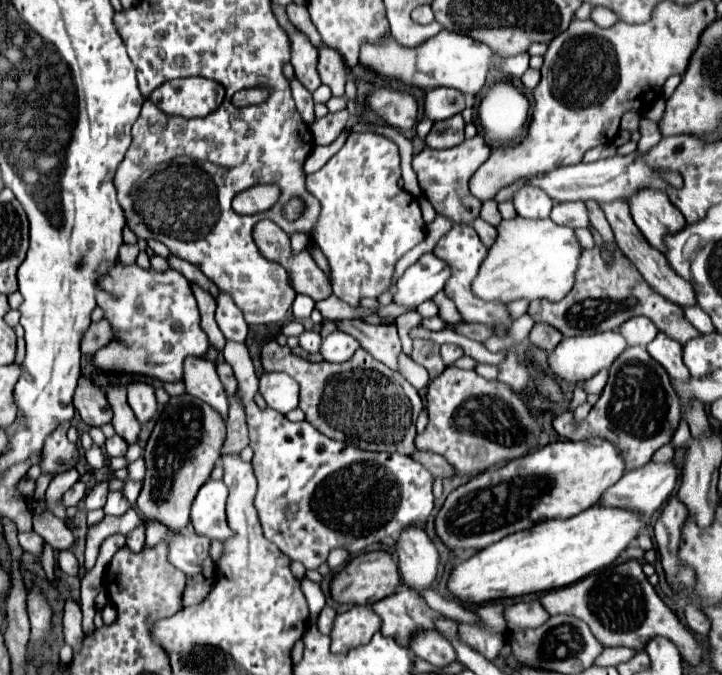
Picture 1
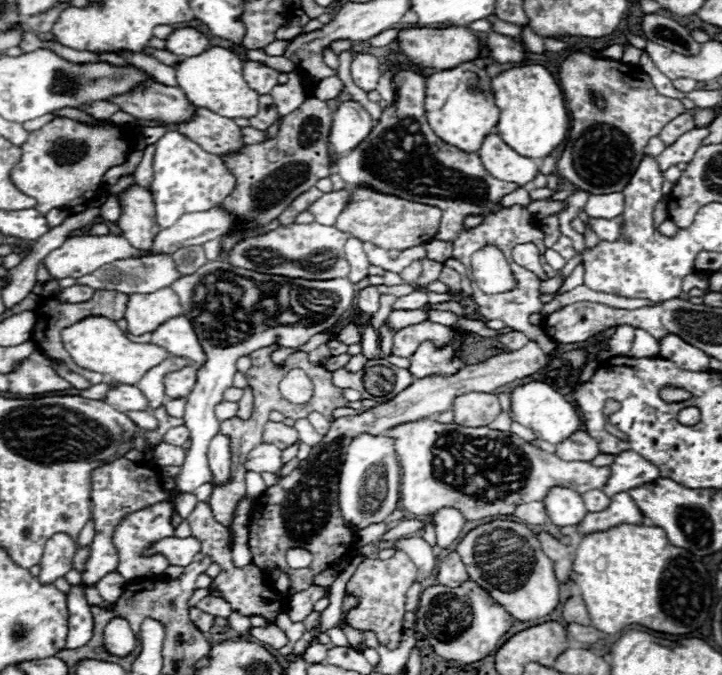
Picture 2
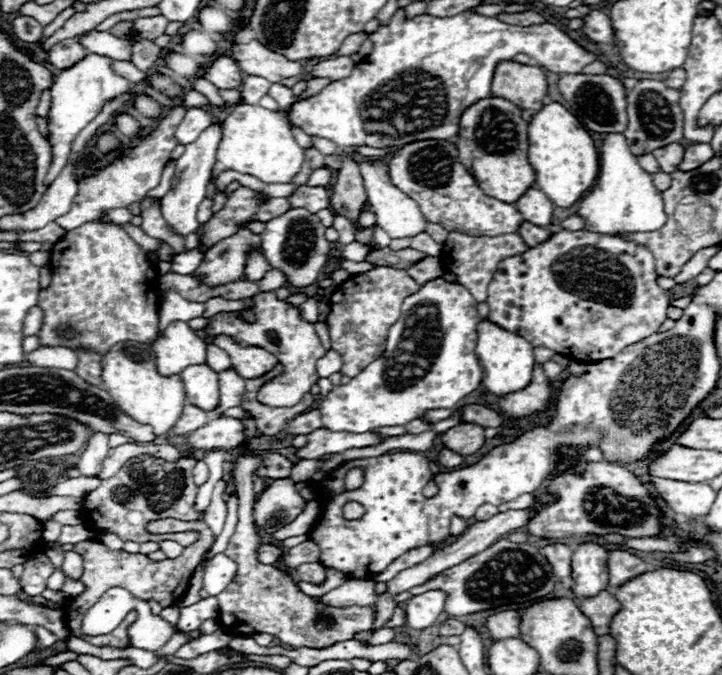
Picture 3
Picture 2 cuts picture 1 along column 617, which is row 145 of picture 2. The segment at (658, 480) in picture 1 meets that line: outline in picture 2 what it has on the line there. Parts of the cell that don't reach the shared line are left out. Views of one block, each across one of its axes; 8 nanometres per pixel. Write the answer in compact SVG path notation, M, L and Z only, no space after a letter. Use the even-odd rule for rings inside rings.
M498 134L484 138L478 156L482 158L488 174L504 182L526 186L538 174L538 162L512 152L512 148L508 148L508 144L504 144Z

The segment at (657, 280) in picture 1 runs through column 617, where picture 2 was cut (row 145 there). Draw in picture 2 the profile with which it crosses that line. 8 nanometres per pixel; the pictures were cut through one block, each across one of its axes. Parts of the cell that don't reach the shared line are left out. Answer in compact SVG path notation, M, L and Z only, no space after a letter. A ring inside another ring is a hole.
M196 108L196 114L174 130L198 142L206 152L212 154L224 154L228 150L238 152L244 146L240 144L242 130L234 124L234 120L228 120L206 108Z

